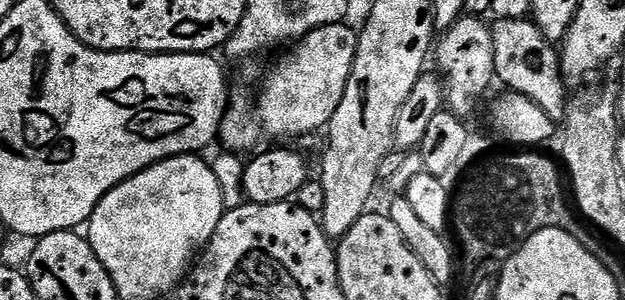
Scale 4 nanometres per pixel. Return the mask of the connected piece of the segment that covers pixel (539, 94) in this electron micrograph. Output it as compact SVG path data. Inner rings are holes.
M531 18L523 19L496 19L491 24L492 40L494 41L494 63L496 65L496 79L504 82L509 92L524 94L532 102L536 102L542 110L553 120L560 121L567 116L570 110L568 104L568 87L566 76L560 70L560 51L552 48L552 43L531 23Z

